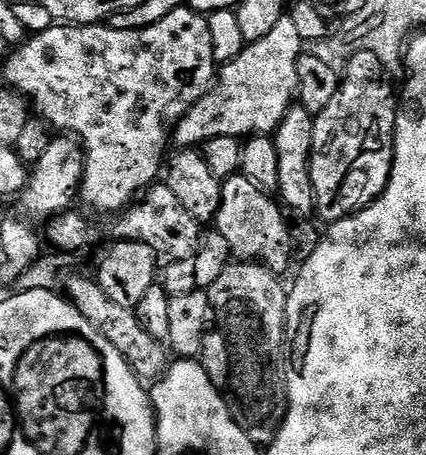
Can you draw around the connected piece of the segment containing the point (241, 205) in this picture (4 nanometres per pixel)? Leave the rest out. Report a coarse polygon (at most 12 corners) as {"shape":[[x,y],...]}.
{"shape":[[244,176],[222,182],[216,229],[235,258],[283,271],[283,206]]}

